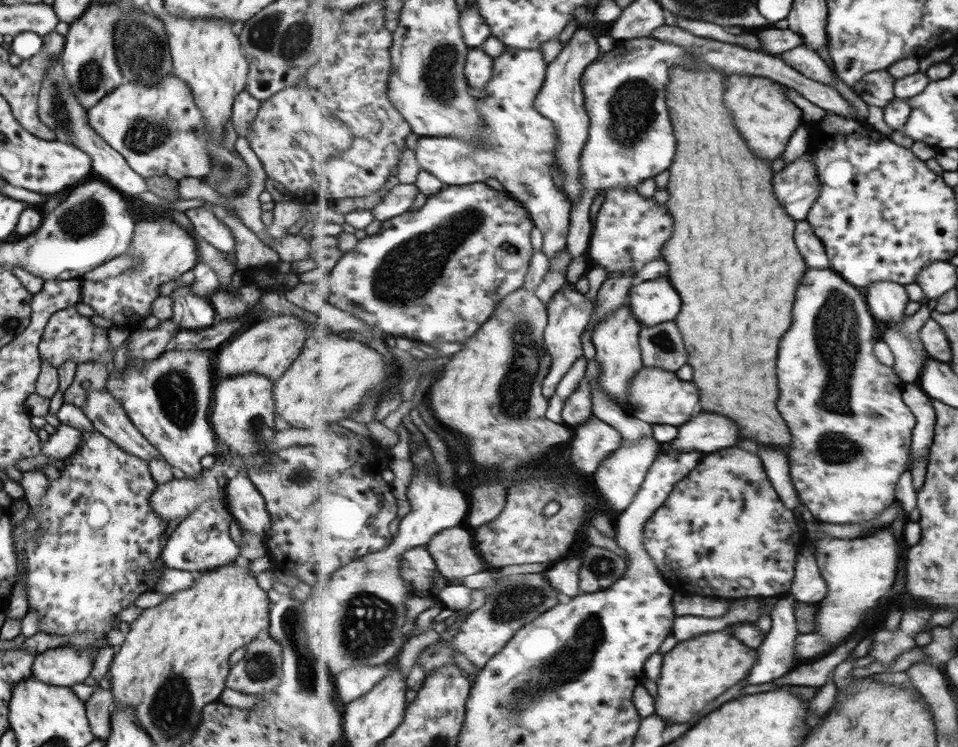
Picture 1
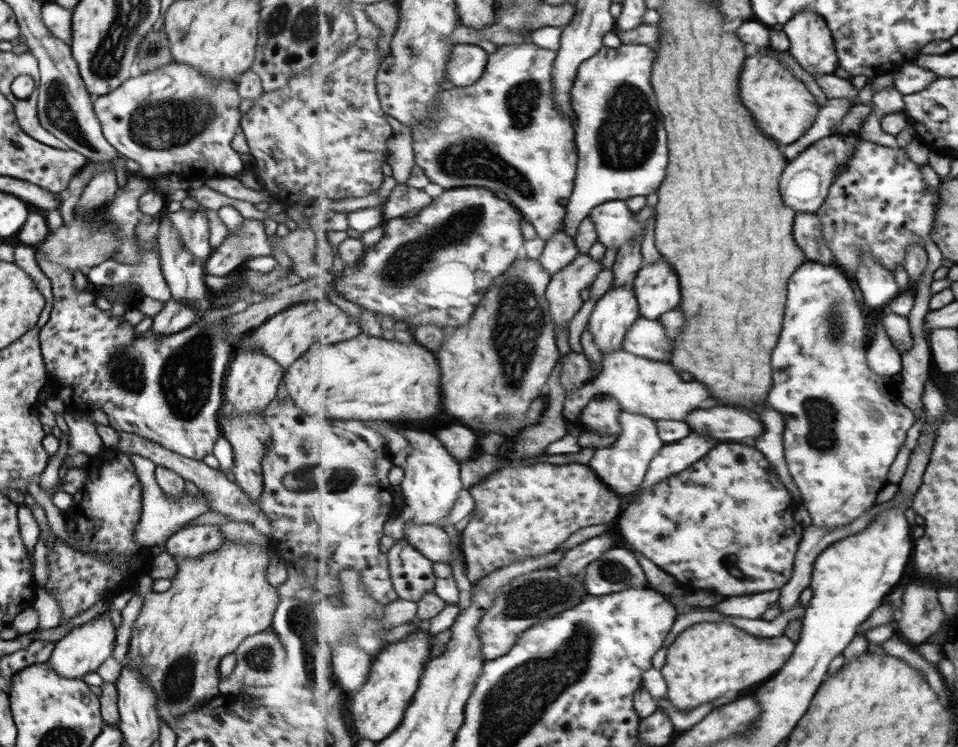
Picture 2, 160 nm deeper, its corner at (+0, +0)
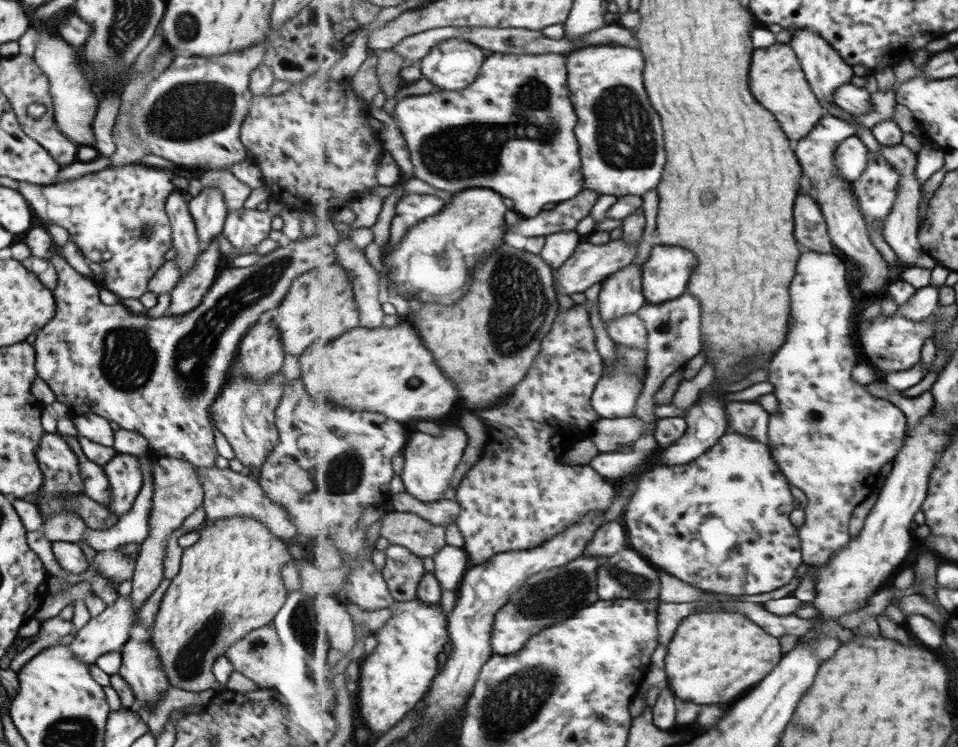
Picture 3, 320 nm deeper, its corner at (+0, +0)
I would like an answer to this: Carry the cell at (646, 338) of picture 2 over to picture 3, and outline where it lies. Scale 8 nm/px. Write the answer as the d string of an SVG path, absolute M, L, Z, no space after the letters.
M621 315L619 319L603 322L606 331L616 344L647 349L649 333L645 321L638 315Z

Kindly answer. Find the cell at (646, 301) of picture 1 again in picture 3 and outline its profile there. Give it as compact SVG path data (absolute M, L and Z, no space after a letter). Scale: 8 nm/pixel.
M655 245L643 265L644 295L649 303L663 304L685 294L697 256L685 248Z

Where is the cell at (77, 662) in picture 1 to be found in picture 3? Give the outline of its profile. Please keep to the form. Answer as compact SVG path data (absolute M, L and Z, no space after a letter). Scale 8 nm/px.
M117 596L101 615L90 617L81 629L75 631L75 639L69 644L72 655L83 664L94 664L102 654L119 651L129 638L134 621L131 598Z

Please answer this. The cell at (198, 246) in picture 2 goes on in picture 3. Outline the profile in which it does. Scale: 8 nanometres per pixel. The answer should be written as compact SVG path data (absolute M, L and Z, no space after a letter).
M202 188L187 204L195 223L197 238L201 245L207 244L220 234L226 217L226 204L221 198L221 192L217 188Z

